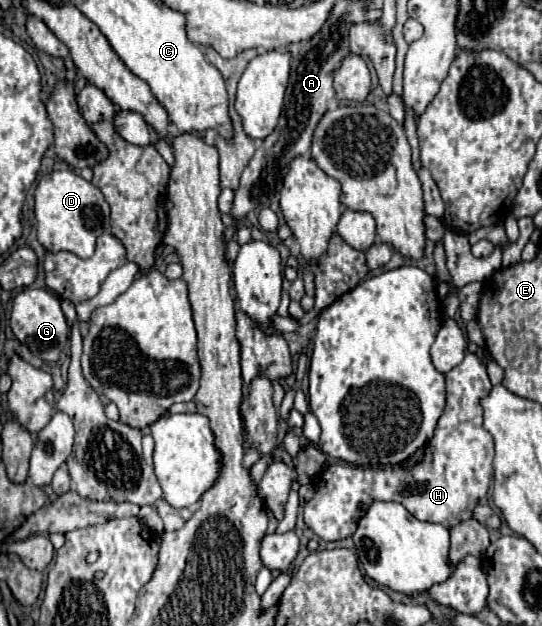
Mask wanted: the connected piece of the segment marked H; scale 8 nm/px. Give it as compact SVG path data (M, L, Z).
M465 353L465 359L447 375L447 405L437 423L435 437L411 469L401 467L355 467L347 463L329 465L315 481L317 493L305 505L305 523L325 541L351 537L361 515L359 503L399 501L421 521L439 523L447 529L473 517L473 509L487 495L493 477L493 441L483 429L481 399L491 391L485 363L477 353Z

